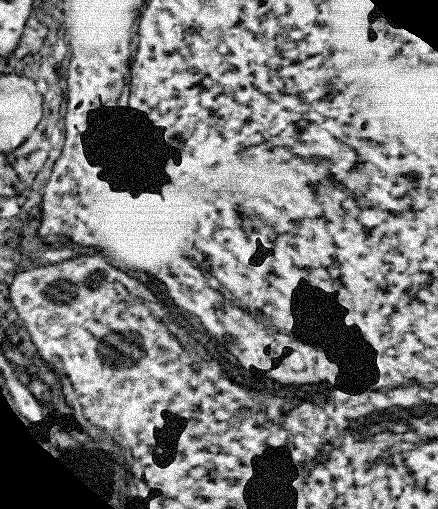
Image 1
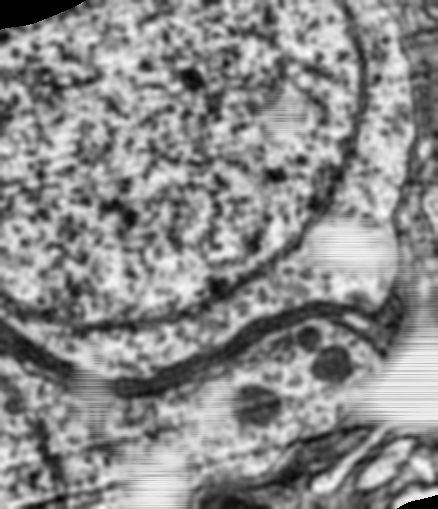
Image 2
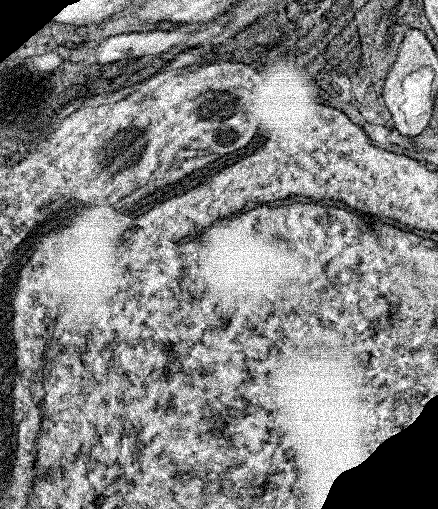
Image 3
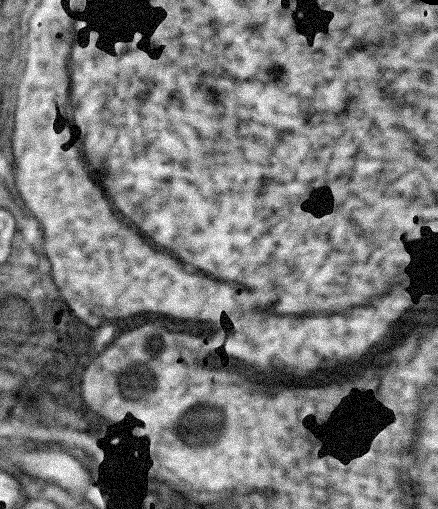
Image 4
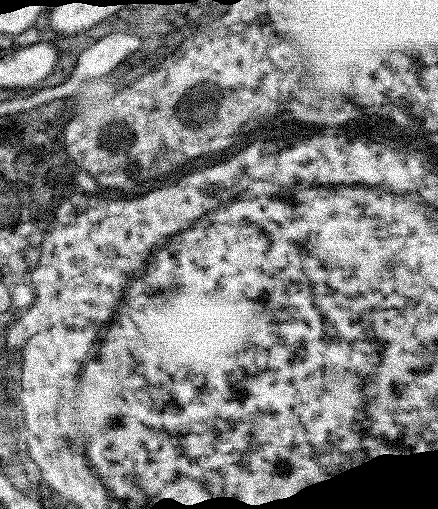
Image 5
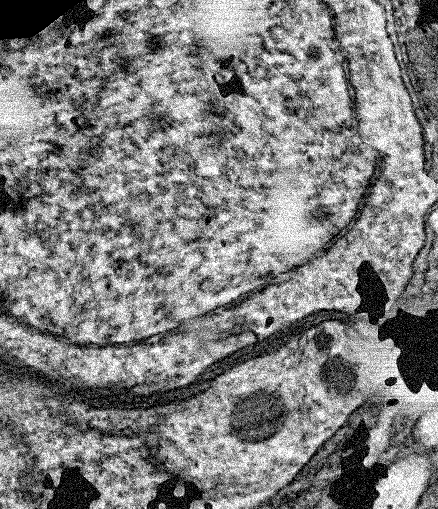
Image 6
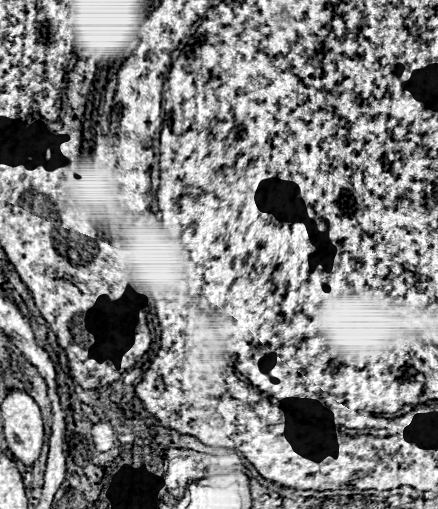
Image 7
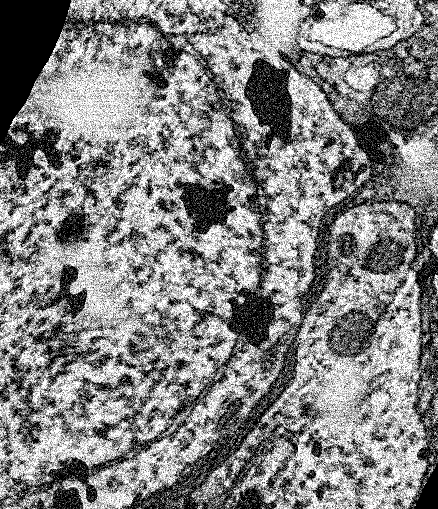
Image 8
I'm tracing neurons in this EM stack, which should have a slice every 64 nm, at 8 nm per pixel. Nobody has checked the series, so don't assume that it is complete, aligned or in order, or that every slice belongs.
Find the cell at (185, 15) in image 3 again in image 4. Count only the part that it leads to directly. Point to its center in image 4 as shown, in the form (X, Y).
(54, 465)

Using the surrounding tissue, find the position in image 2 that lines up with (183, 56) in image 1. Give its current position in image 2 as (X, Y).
(310, 100)

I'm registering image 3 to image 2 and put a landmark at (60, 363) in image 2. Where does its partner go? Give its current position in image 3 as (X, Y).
(12, 322)

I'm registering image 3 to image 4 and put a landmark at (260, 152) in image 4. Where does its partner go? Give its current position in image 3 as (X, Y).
(249, 346)

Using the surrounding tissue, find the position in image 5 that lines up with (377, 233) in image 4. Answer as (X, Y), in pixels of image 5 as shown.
(404, 264)

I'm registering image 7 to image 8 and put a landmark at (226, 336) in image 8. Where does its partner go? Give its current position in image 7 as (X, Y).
(174, 213)

